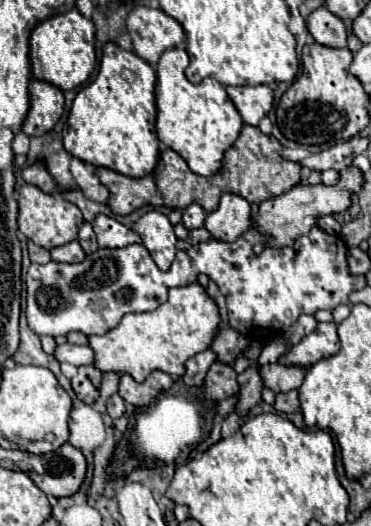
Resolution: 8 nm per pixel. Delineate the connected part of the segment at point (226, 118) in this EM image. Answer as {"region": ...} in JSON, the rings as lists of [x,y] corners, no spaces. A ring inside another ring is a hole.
{"region":[[[168,49],[156,65],[156,131],[158,139],[176,151],[194,173],[210,177],[222,171],[224,153],[236,141],[244,121],[222,83],[206,77],[194,85],[184,75],[186,67],[188,53],[184,49]]]}

